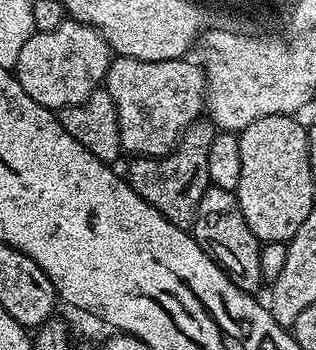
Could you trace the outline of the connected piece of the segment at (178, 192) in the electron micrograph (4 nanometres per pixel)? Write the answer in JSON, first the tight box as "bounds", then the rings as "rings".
{"bounds":[127,118,218,230],"rings":[[[208,118],[196,119],[182,132],[176,147],[165,156],[140,156],[130,159],[127,179],[135,194],[143,198],[163,218],[170,220],[175,226],[189,230],[195,222],[195,214],[199,210],[199,198],[210,188],[207,174],[207,150],[213,139],[217,137],[218,129]]]}

